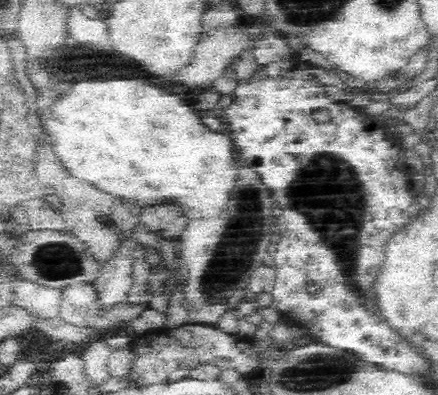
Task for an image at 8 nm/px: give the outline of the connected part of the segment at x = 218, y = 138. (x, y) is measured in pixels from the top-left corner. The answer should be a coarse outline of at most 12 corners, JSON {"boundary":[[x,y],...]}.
{"boundary":[[77,83],[59,159],[139,207],[227,211],[241,165],[179,95]]}

